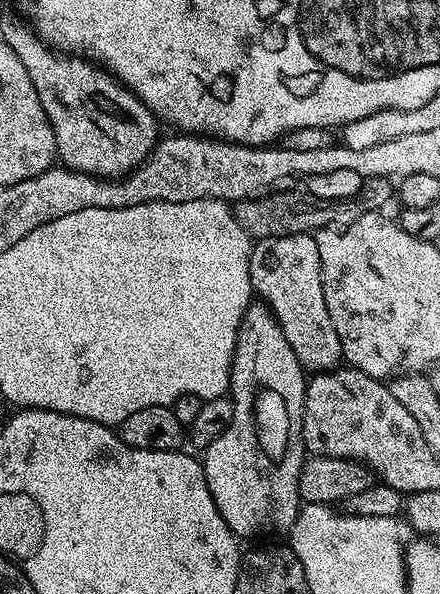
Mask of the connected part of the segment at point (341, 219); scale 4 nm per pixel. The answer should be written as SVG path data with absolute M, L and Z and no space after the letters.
M386 176L367 178L353 199L343 198L333 202L319 200L300 190L282 190L257 197L256 200L241 200L234 205L237 222L247 231L248 236L259 242L269 242L273 238L287 235L313 234L325 228L341 230L348 228L363 213L378 211L389 200L390 179Z

